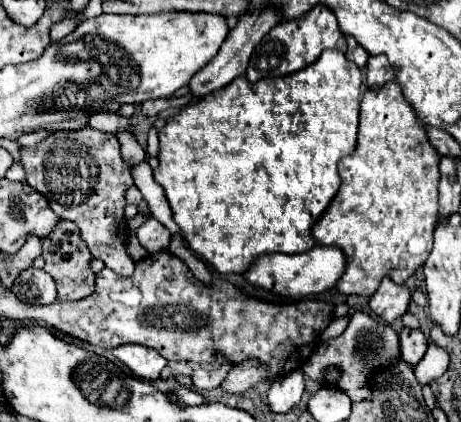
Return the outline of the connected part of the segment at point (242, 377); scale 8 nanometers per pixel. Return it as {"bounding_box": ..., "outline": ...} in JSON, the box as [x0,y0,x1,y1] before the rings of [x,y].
{"bounding_box":[221,359,267,393],"outline":[[[245,359],[231,367],[221,389],[227,393],[243,393],[261,381],[267,381],[267,365],[259,359]]]}

